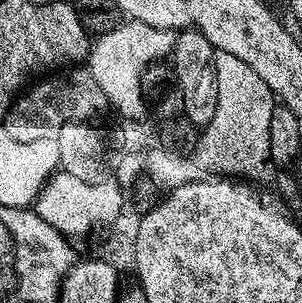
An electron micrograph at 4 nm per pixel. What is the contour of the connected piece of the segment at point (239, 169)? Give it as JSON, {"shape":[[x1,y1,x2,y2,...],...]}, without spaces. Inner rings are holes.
{"shape":[[218,50,215,53,214,66,217,73,223,74,224,80,218,84,218,107,215,116,201,130,205,135,205,142,199,142,201,154,197,154,197,166,209,166,209,176,236,176,242,180,261,180,257,178,263,177,273,162,271,156,271,112,275,105,274,99,269,96,261,98,262,92,266,91,266,82,250,65,239,60,237,56],[226,80,247,82,247,86,232,86]]}

